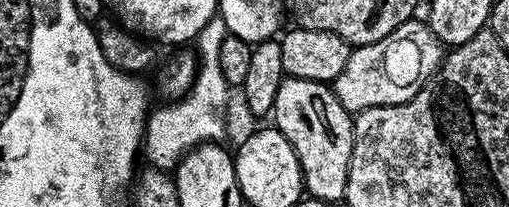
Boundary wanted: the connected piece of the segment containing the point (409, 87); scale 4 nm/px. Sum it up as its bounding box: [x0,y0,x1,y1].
[332,18,444,114]

